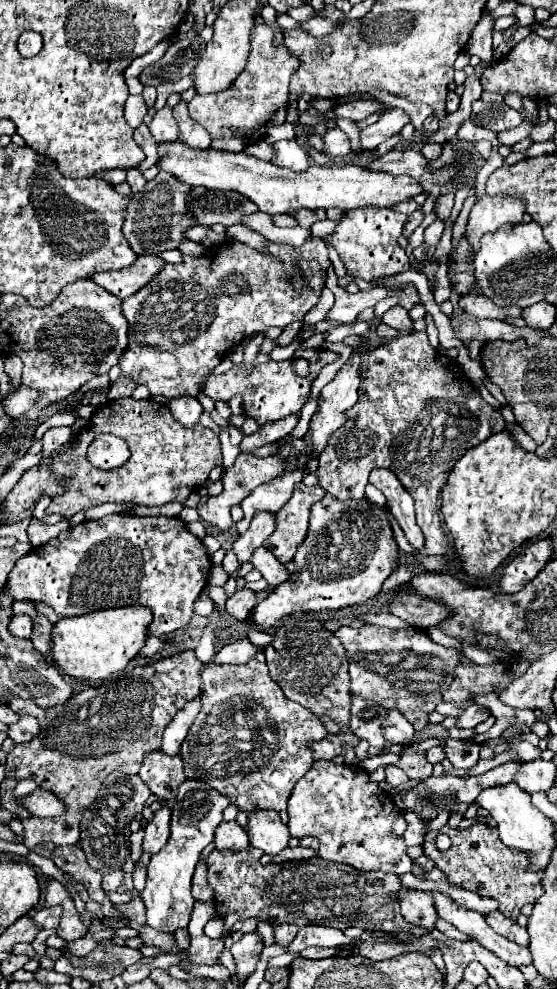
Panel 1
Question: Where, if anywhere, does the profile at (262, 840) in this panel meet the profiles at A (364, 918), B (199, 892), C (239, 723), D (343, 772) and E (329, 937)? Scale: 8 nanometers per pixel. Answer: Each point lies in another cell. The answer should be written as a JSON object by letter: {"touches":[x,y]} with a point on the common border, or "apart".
{"A":{"touches":[257,848]},"B":"apart","C":{"touches":[263,809]},"D":{"touches":[289,830]},"E":"apart"}

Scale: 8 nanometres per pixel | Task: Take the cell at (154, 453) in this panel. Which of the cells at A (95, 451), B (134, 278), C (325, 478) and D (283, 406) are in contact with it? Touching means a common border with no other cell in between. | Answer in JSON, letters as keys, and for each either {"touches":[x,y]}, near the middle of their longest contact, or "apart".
{"A":{"touches":[113,467]},"B":"apart","C":"apart","D":"apart"}

